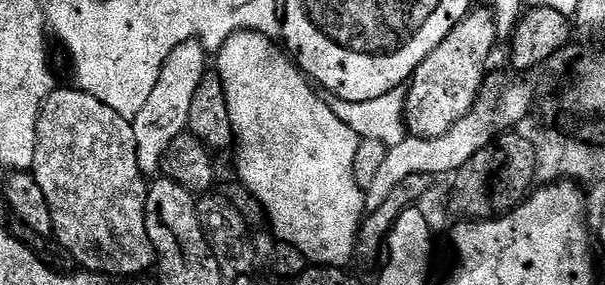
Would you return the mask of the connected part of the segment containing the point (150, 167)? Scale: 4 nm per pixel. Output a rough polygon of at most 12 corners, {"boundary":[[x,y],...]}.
{"boundary":[[180,44],[132,117],[146,177],[186,135],[206,46]]}

